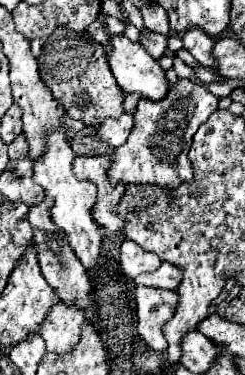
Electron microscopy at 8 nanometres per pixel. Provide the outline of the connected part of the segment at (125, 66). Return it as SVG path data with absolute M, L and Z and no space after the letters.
M113 36L111 42L113 50L107 52L107 58L121 90L141 92L151 100L165 98L169 80L159 62L151 58L141 44L135 44L125 36Z

